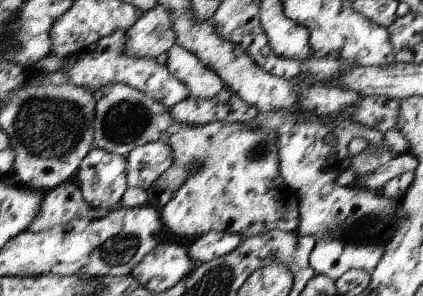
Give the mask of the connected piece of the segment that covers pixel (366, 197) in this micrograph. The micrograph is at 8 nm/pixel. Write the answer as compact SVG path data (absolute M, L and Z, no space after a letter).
M312 115L308 120L296 122L289 132L278 137L280 174L287 186L295 190L299 200L296 233L315 235L315 247L309 254L309 263L316 276L324 275L336 280L350 269L374 268L380 262L384 251L382 243L369 240L350 242L345 237L345 229L355 221L394 215L399 201L360 184L340 186L337 178L347 170L352 160L353 155L348 151L352 138L363 137L369 143L369 149L379 150L385 146L383 136L380 130L360 125L352 119L343 119L340 115L325 119Z

